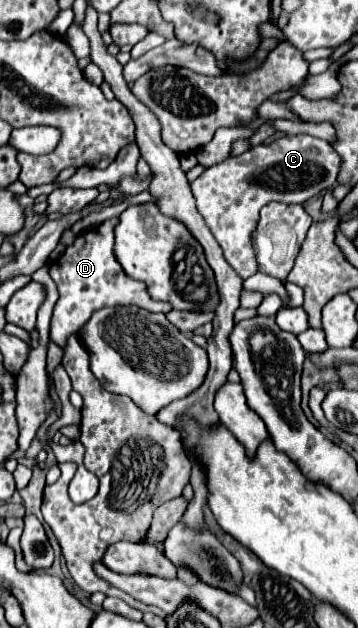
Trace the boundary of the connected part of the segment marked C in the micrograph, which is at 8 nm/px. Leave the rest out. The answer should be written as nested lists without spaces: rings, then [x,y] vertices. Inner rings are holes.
[[[286,134],[272,144],[258,144],[240,156],[230,156],[228,160],[206,168],[190,182],[190,190],[196,198],[198,212],[224,250],[226,262],[242,280],[246,280],[258,270],[250,234],[258,222],[260,208],[272,200],[304,204],[308,198],[334,186],[338,172],[340,156],[326,140],[308,134]]]

